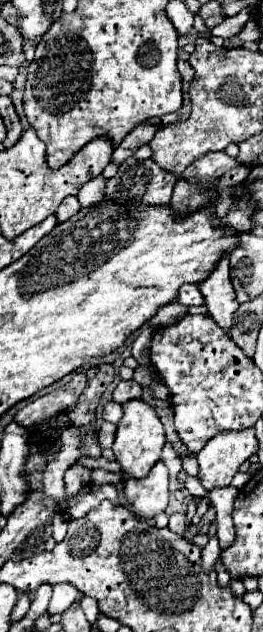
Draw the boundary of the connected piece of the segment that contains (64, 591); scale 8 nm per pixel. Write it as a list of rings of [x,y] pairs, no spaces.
[[[57,583],[53,587],[53,599],[49,603],[49,615],[67,611],[77,601],[77,597],[79,597],[79,589],[75,589],[75,585]]]

